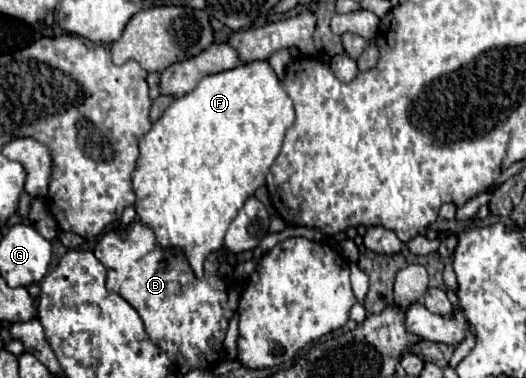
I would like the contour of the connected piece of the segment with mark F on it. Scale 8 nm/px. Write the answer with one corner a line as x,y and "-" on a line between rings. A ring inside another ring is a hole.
268,60
210,74
186,96
176,98
140,142
140,162
134,172
138,220
154,228
160,246
182,248
196,276
202,276
206,256
224,244
228,224
248,196
264,186
266,174
280,154
284,132
292,126
294,106

